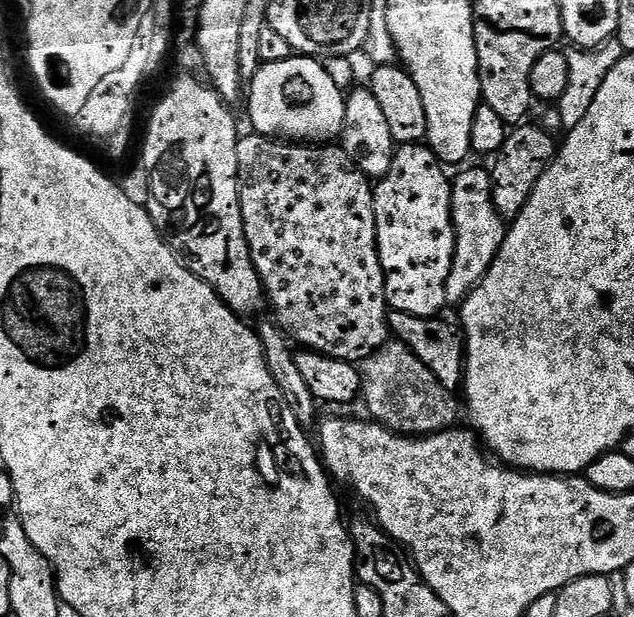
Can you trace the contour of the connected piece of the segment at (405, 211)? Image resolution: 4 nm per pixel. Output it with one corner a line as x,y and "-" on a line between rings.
426,142
421,143
405,143
396,150
389,173
383,176
374,184
375,192
375,224
377,225
377,245
379,246
379,256
381,257
381,265
385,273
385,281
387,282
387,301
391,311
400,311
401,313
409,313
417,317
425,317
426,319
438,316
442,307
448,306
445,297
445,285
449,281
449,273
453,265
453,253
455,252
455,226
453,225
453,217
451,216
451,185
452,180
447,179
444,164
440,163

